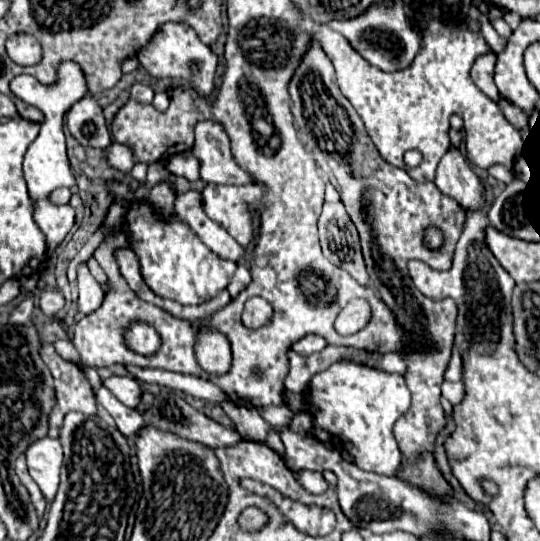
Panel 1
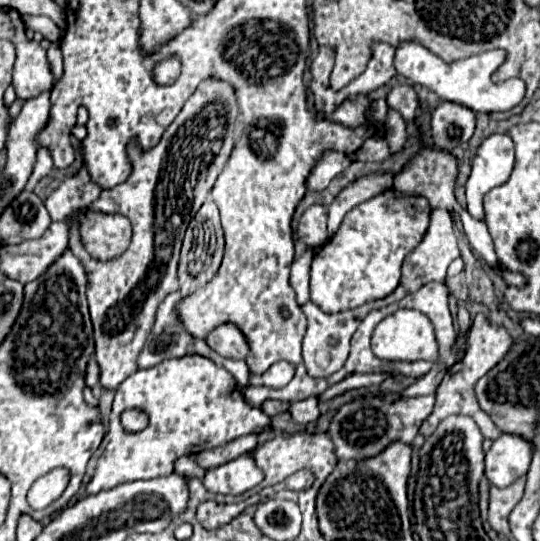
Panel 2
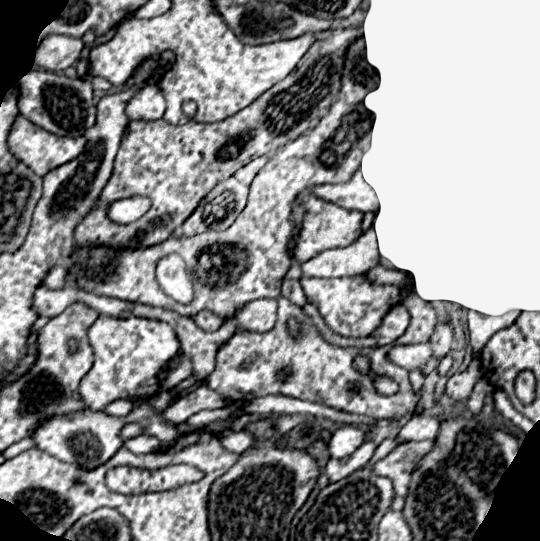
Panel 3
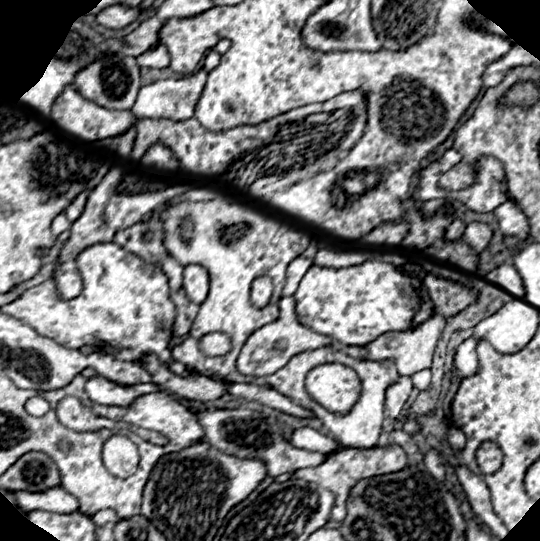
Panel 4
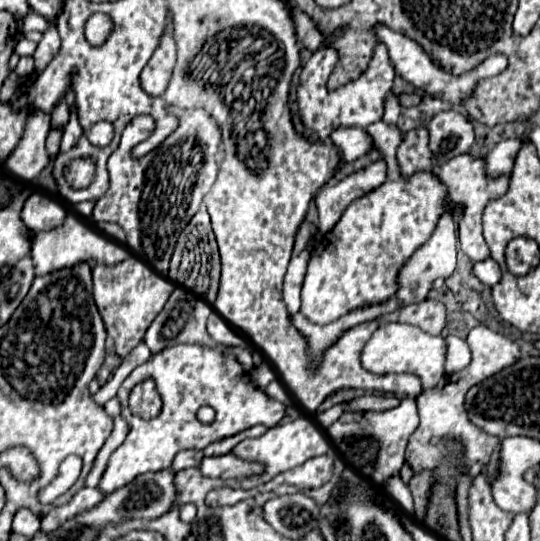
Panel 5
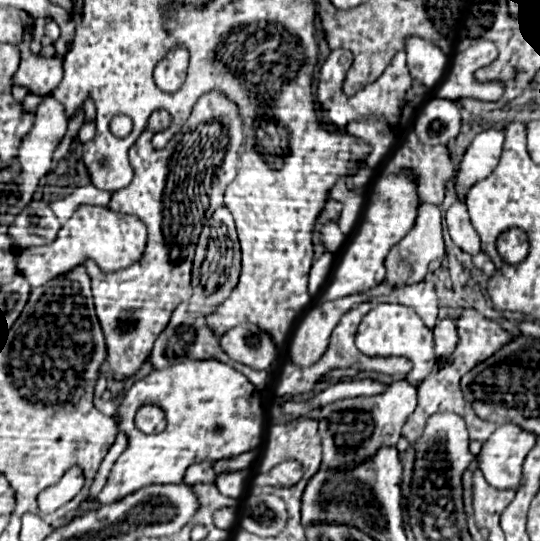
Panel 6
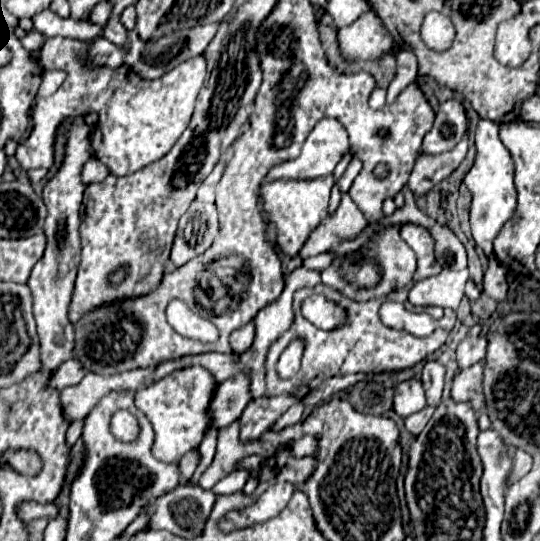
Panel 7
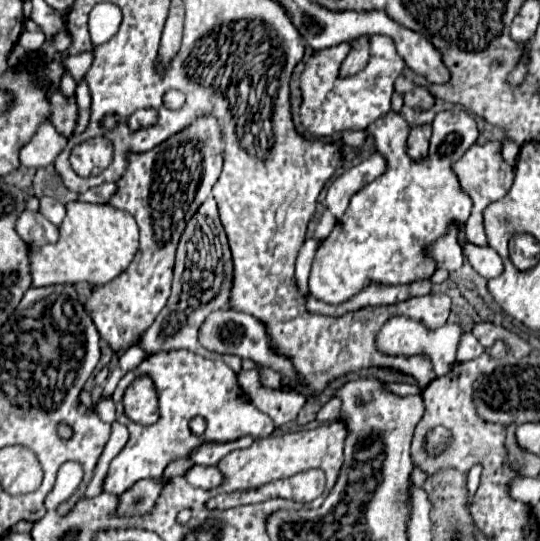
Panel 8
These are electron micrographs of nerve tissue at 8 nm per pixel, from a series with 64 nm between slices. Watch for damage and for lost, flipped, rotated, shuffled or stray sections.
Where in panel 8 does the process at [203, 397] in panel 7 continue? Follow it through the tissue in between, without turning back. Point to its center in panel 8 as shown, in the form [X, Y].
[189, 386]

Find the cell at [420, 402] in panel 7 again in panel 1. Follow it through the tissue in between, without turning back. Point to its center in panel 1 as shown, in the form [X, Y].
[126, 389]

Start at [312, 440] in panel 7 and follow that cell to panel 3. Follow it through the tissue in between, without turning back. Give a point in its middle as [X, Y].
[240, 442]

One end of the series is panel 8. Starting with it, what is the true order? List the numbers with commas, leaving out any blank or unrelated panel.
8, 5, 6, 2, 4, 1, 3, 7

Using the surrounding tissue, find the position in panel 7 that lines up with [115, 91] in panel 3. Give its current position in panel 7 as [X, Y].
[53, 175]

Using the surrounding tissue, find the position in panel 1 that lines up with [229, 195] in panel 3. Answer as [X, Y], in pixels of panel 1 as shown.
[338, 220]

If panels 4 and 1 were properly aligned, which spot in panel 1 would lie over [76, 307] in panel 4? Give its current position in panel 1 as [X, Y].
[387, 437]

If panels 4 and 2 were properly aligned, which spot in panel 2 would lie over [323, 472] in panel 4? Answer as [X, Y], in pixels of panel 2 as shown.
[448, 404]

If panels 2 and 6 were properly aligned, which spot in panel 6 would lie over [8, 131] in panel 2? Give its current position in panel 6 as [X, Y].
[16, 134]

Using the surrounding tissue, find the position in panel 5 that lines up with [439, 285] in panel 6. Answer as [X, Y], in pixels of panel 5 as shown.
[448, 299]

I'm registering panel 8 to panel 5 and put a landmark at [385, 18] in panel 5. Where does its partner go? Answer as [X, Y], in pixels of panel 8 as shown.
[388, 14]

